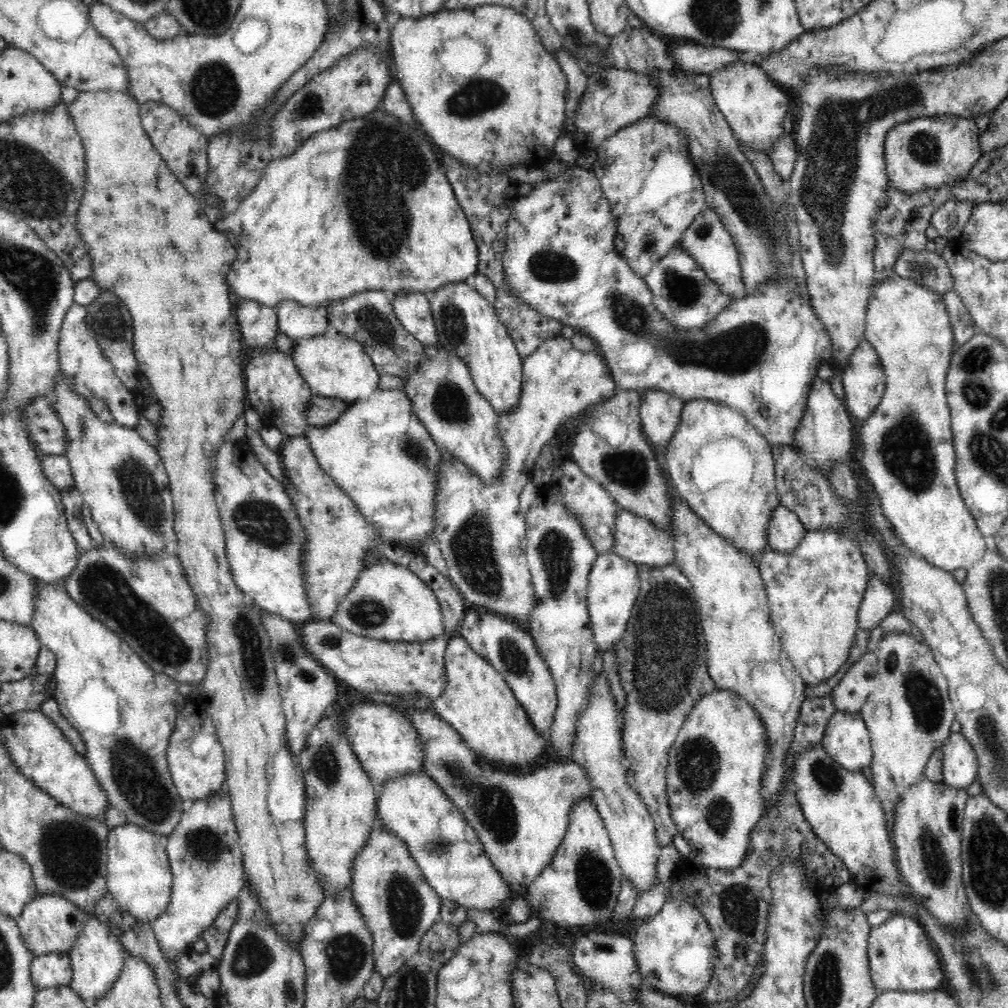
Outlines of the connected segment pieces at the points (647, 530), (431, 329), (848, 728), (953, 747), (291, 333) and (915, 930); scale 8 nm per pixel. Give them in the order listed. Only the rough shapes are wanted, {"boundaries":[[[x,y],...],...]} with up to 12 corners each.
{"boundaries":[[[622,509],[613,552],[662,568],[675,559],[675,539]],[[400,290],[392,305],[424,346],[440,346],[427,296]],[[836,711],[821,740],[832,760],[862,771],[873,760],[859,711]],[[951,733],[941,746],[946,784],[968,788],[978,777],[970,741]],[[294,300],[275,306],[279,330],[293,341],[320,336],[324,307]],[[894,913],[871,927],[871,976],[882,992],[944,982],[925,928]]]}

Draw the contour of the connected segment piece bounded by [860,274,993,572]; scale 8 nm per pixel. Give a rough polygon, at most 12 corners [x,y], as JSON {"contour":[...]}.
{"contour":[[872,284],[884,367],[862,468],[934,568],[993,547],[954,476],[942,293]]}

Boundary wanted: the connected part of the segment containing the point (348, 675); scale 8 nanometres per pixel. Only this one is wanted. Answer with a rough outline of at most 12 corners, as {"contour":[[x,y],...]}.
{"contour":[[331,621],[298,629],[348,686],[434,701],[446,634],[424,642],[355,635]]}

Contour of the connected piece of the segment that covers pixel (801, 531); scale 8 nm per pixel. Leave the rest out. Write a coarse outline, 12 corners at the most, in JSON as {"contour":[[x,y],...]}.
{"contour":[[779,505],[766,528],[773,551],[790,553],[807,533],[799,517]]}

